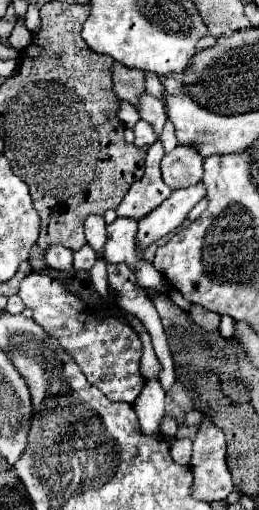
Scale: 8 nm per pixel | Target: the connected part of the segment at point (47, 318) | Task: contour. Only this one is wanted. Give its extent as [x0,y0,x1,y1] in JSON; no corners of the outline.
[19,271,145,405]

